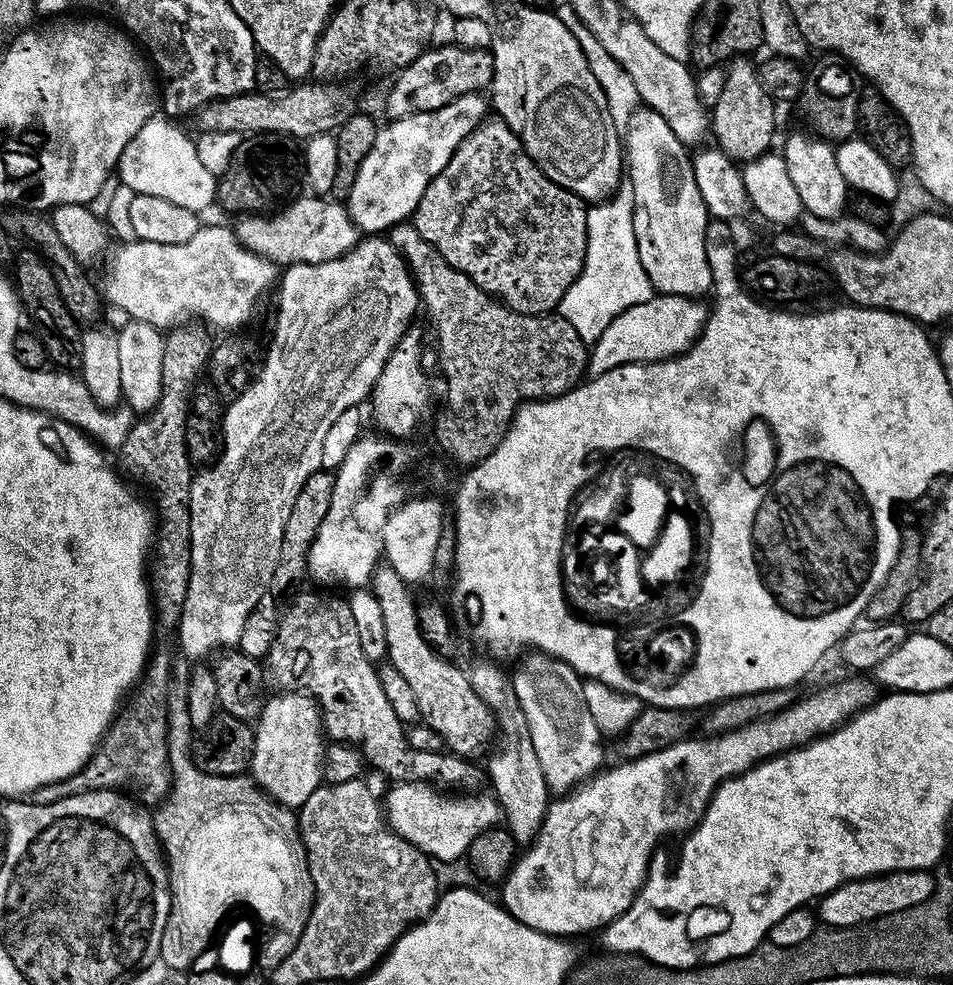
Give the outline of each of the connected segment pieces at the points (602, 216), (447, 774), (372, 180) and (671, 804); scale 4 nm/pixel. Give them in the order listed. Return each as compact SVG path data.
M628 186L621 187L611 198L605 199L603 202L593 203L589 207L588 217L586 218L588 241L586 242L584 265L576 281L568 287L566 294L560 299L558 309L559 315L564 316L566 322L570 322L570 326L574 326L574 330L578 330L581 340L585 342L597 340L614 318L622 315L628 307L646 302L654 295L652 283L644 269L643 259L639 255L637 257L631 256L630 253L623 252L620 248L608 248L611 246L612 240L622 239L624 232L635 230L636 224L632 221L632 212L634 213L634 201L632 199L632 189Z
M368 657L364 659L364 664L370 665L370 670L364 668L362 676L356 678L352 692L354 694L344 694L342 702L334 702L332 706L338 710L326 711L326 702L318 698L318 692L314 690L316 686L308 684L304 688L304 682L300 674L292 676L294 682L291 687L296 690L303 690L314 699L322 713L323 731L336 742L347 742L359 748L365 761L372 764L384 776L389 776L392 782L435 782L437 785L448 788L476 788L480 783L485 783L486 772L480 768L476 762L469 762L465 757L455 754L445 754L440 752L423 752L420 748L415 748L408 741L406 725L394 714L394 706L390 706L390 701L386 699L384 683L380 681L380 673L374 661Z
M474 92L460 96L440 109L393 119L388 126L383 125L376 133L374 146L362 160L344 202L359 233L379 235L411 219L426 187L445 168L457 146L484 122L489 110L487 97Z
M852 679L856 680L844 680L841 684L822 688L777 716L744 724L741 728L729 727L720 736L701 735L700 740L685 738L636 760L624 760L617 768L609 767L573 788L571 792L553 799L549 803L548 813L544 815L542 826L535 833L536 841L525 852L523 849L522 855L502 881L502 907L518 922L545 932L547 936L573 938L579 932L603 929L629 908L632 899L644 885L648 876L648 864L658 848L656 843L663 836L672 836L675 832L691 832L704 817L712 795L725 780L747 772L781 752L789 752L792 748L809 744L811 740L819 740L873 703L874 695L860 681L863 679Z

